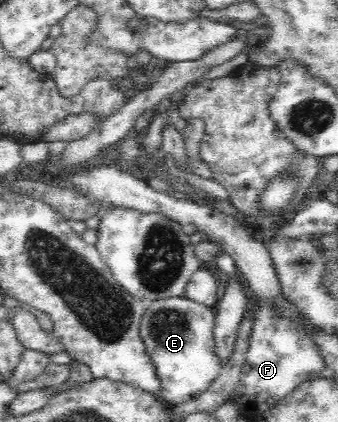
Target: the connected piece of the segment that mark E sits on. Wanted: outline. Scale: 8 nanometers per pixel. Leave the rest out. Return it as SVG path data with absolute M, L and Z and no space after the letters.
M183 296L166 297L146 305L140 336L159 380L156 396L168 406L199 397L219 377L224 363L215 352L215 321L214 310Z

